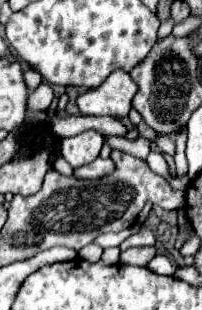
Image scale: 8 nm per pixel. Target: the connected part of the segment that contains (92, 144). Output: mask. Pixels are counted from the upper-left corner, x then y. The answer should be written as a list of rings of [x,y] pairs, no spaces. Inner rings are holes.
[[[87,130],[83,134],[71,136],[71,138],[63,138],[61,140],[61,156],[73,166],[83,166],[93,162],[103,146],[103,136],[95,130]]]

